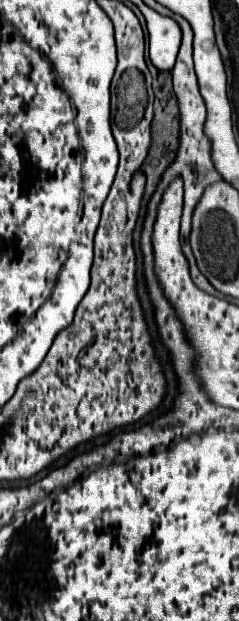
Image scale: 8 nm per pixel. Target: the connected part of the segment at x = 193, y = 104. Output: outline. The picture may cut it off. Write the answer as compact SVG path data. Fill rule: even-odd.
M176 16L174 20L178 22L178 26L182 30L182 48L180 48L176 64L172 68L174 94L176 94L178 110L180 110L180 144L178 144L178 156L174 158L174 164L170 164L170 168L166 168L166 172L162 174L162 180L172 180L176 174L180 174L184 178L184 192L196 192L196 202L198 202L204 188L220 178L218 178L218 172L214 170L214 164L210 158L210 142L202 132L204 120L206 120L206 106L200 96L198 80L196 80L194 64L192 64L192 36L194 34L192 34L190 24L182 16Z

